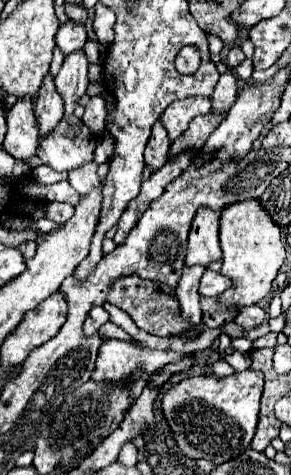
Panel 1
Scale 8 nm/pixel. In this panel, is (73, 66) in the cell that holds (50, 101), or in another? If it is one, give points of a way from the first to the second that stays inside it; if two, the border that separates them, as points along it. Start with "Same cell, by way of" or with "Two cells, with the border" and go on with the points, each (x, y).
Two cells, with the border (54, 79), (56, 91), (58, 92), (58, 95), (63, 99), (64, 116)

